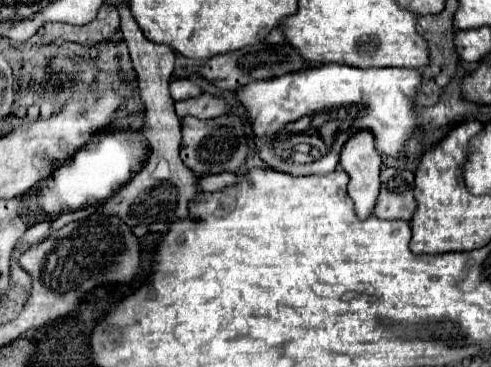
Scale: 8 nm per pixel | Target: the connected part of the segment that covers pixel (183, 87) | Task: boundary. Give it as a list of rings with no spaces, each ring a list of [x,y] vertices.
[[[178,79],[178,81],[172,81],[170,93],[172,93],[172,99],[190,99],[190,97],[202,95],[204,89],[192,79]]]

